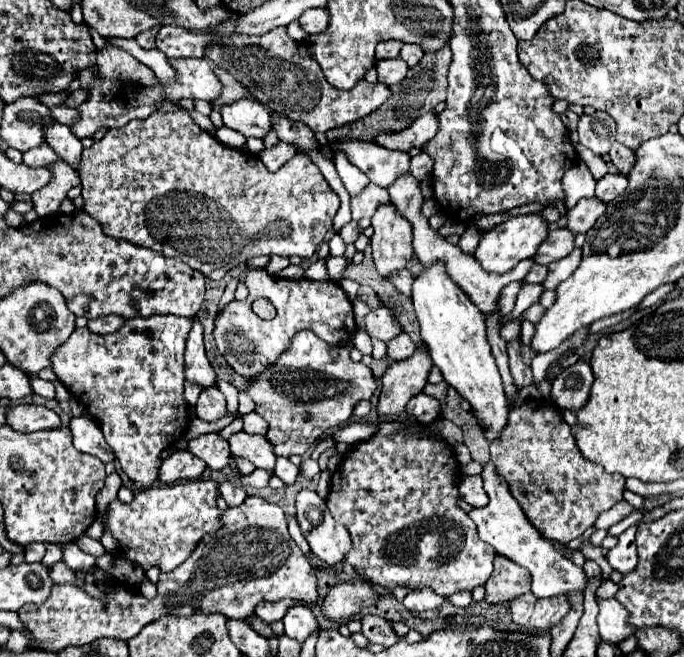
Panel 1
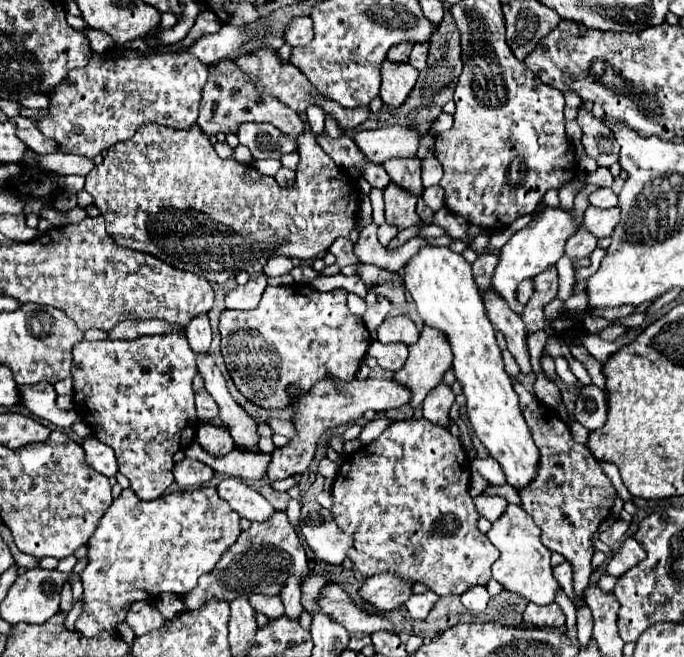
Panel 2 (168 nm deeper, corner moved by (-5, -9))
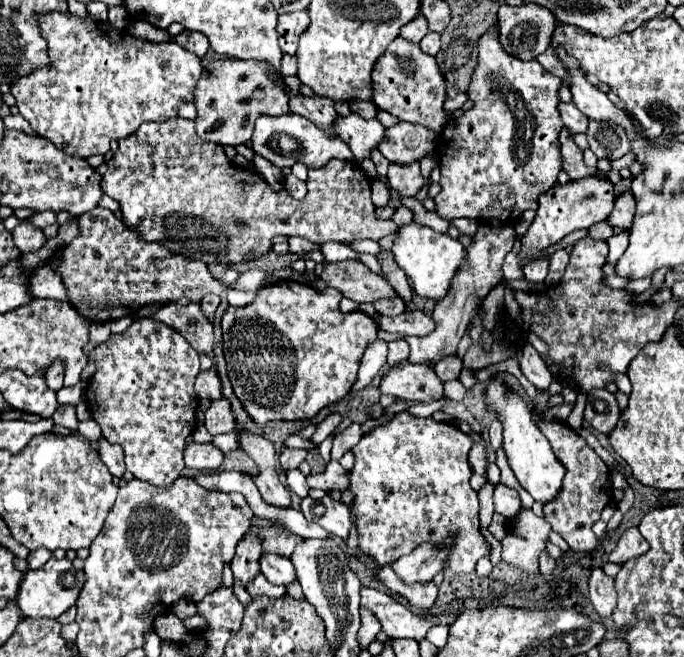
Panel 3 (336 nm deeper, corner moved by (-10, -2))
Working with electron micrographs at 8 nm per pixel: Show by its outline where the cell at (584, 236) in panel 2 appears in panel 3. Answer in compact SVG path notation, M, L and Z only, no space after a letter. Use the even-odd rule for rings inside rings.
M603 220L603 222L597 222L595 226L589 228L589 236L595 240L607 240L613 236L613 228Z

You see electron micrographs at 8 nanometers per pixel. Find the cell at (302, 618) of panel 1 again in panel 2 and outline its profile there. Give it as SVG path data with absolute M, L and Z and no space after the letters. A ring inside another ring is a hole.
M292 575L292 577L286 579L286 583L280 589L280 599L282 599L284 607L286 607L286 615L294 617L294 619L298 619L300 613L304 611L302 605L300 605L300 583L298 581L300 579Z

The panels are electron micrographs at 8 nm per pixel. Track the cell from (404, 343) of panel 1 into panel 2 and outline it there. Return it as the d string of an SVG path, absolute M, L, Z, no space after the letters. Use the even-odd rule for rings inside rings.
M376 341L376 343L370 345L368 353L378 359L378 365L380 365L384 371L396 373L396 371L404 365L404 361L406 361L406 357L408 357L408 347L402 345L402 343L384 345L384 343L378 343L378 341Z

